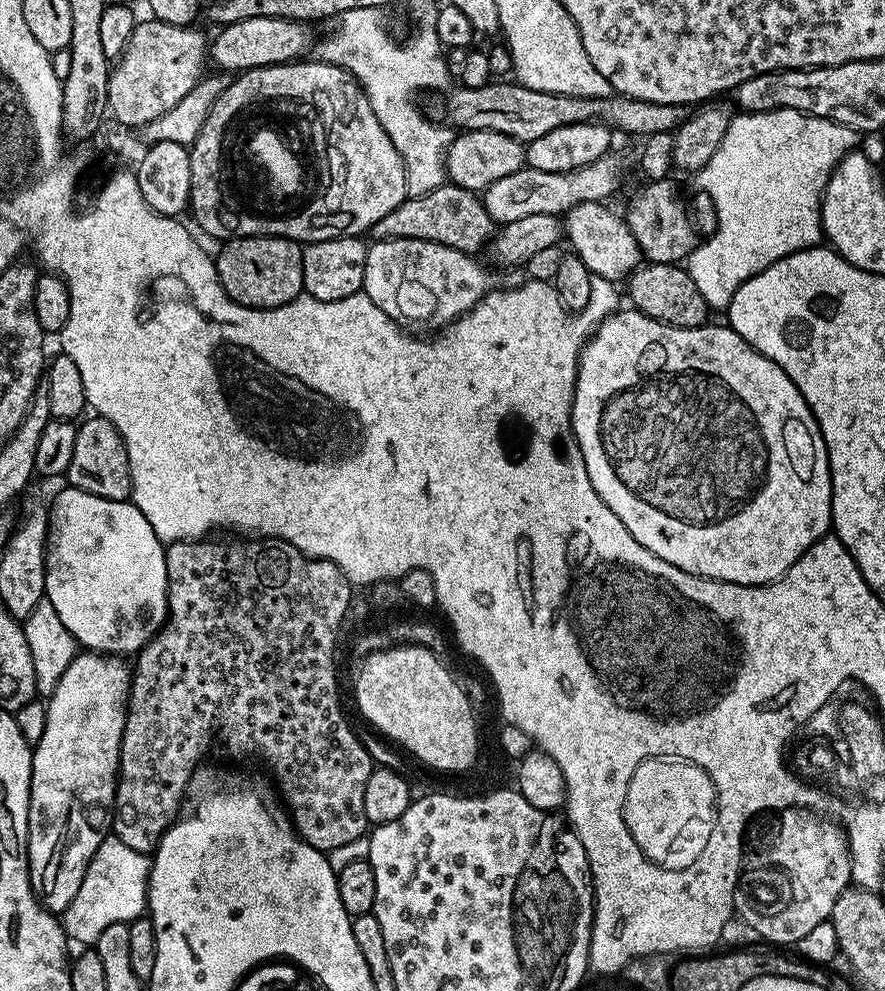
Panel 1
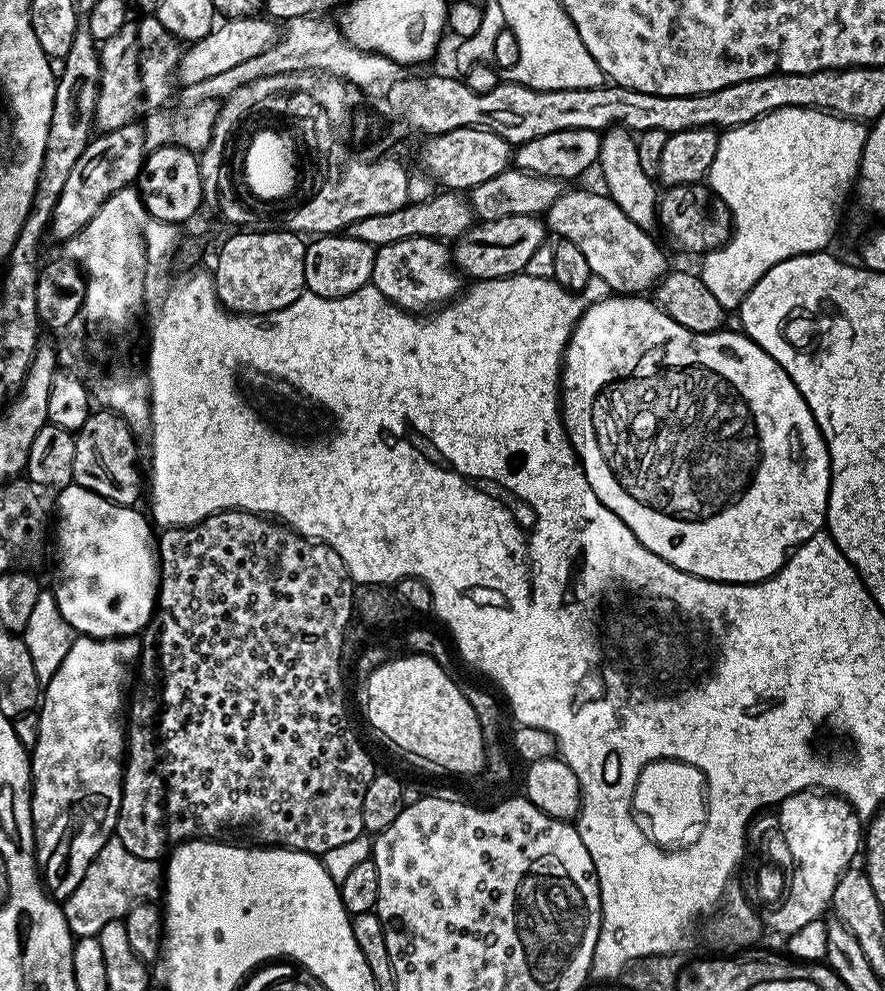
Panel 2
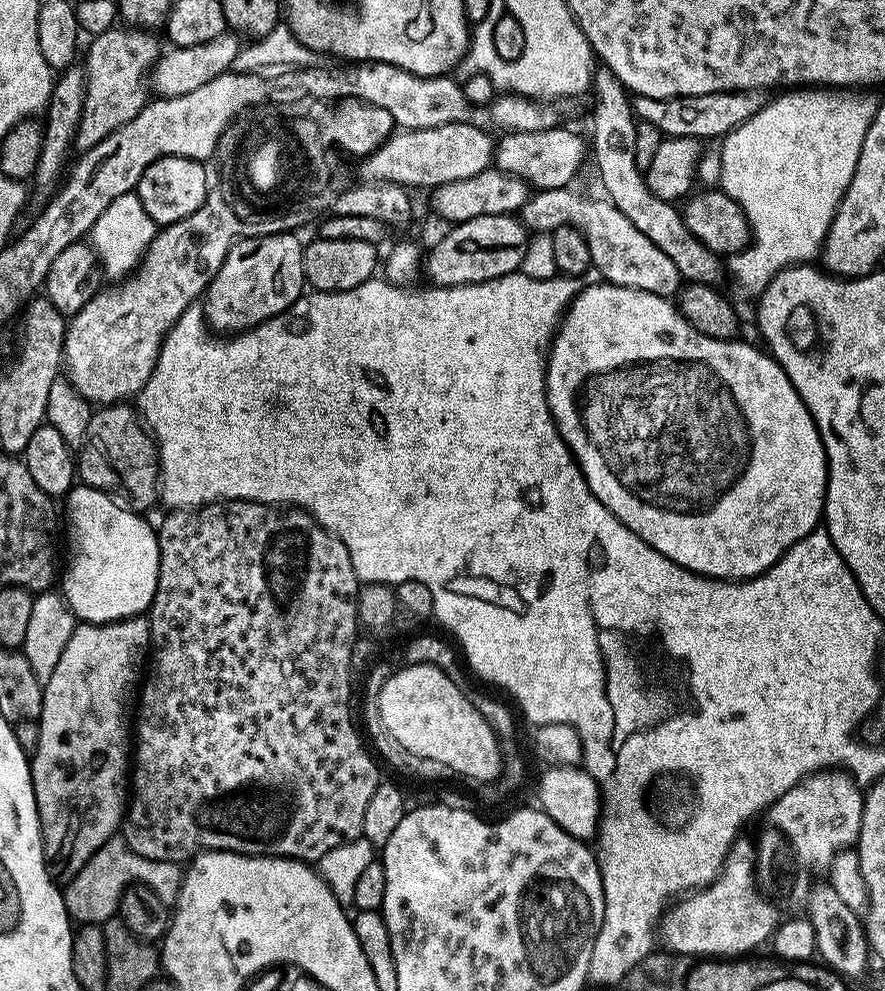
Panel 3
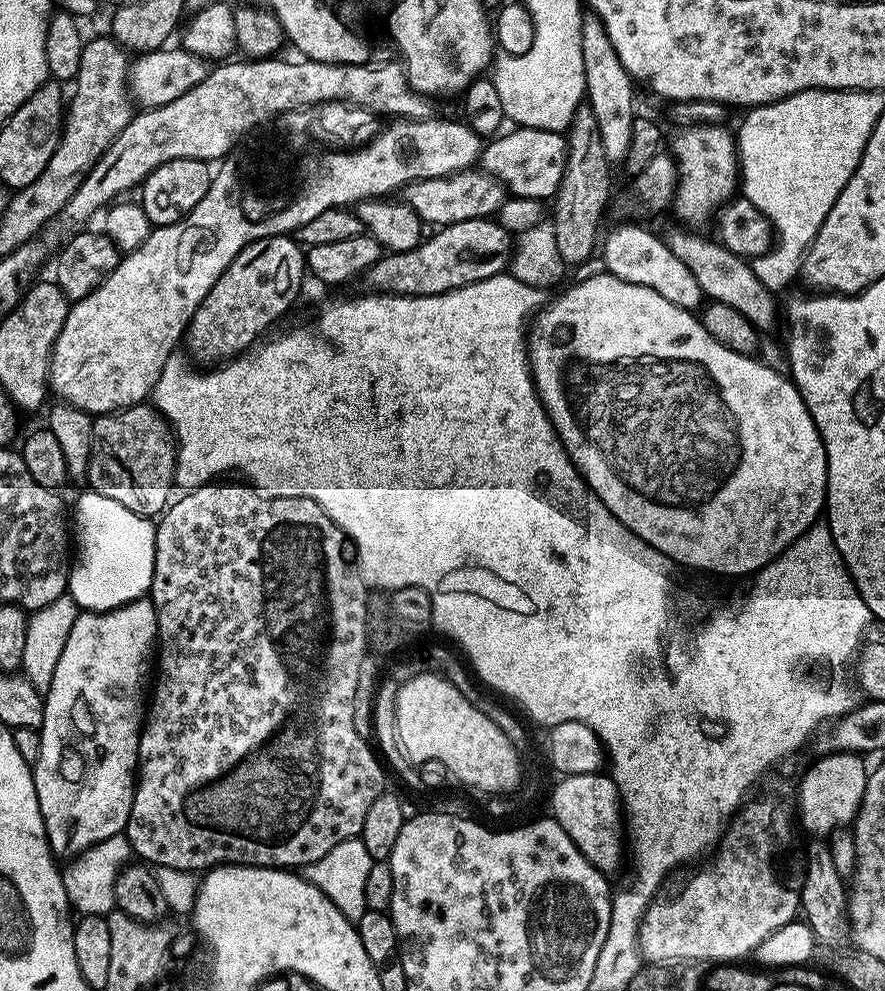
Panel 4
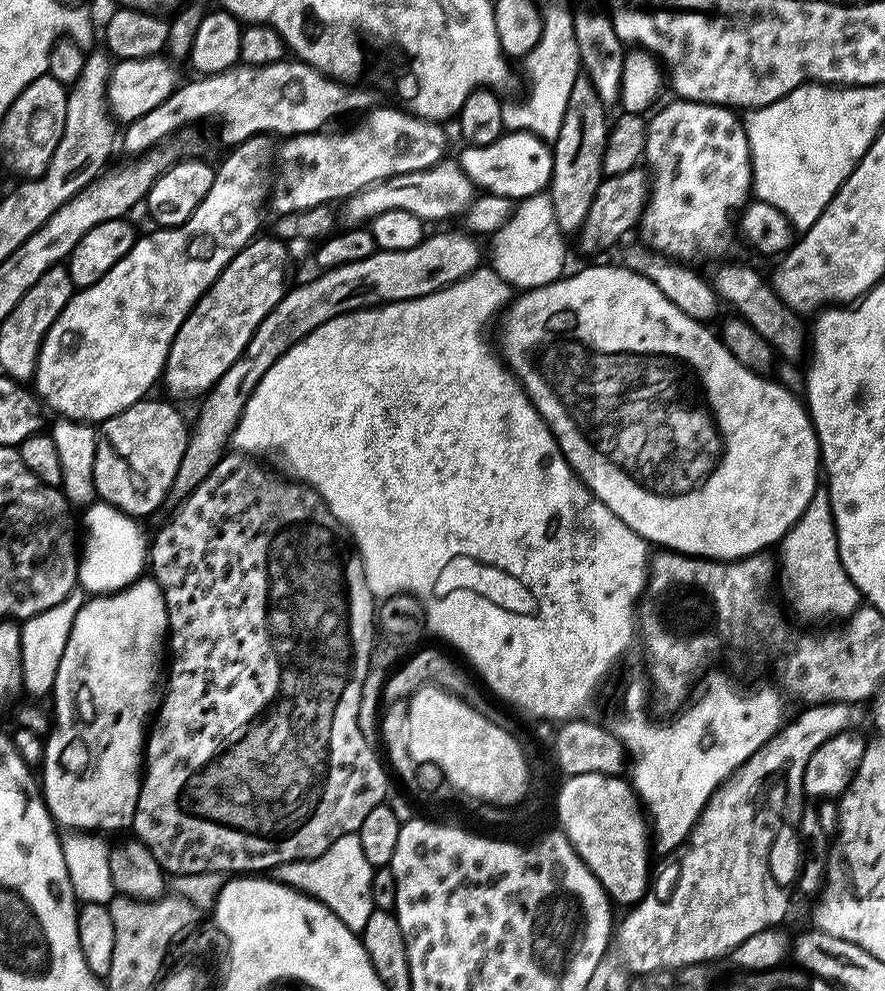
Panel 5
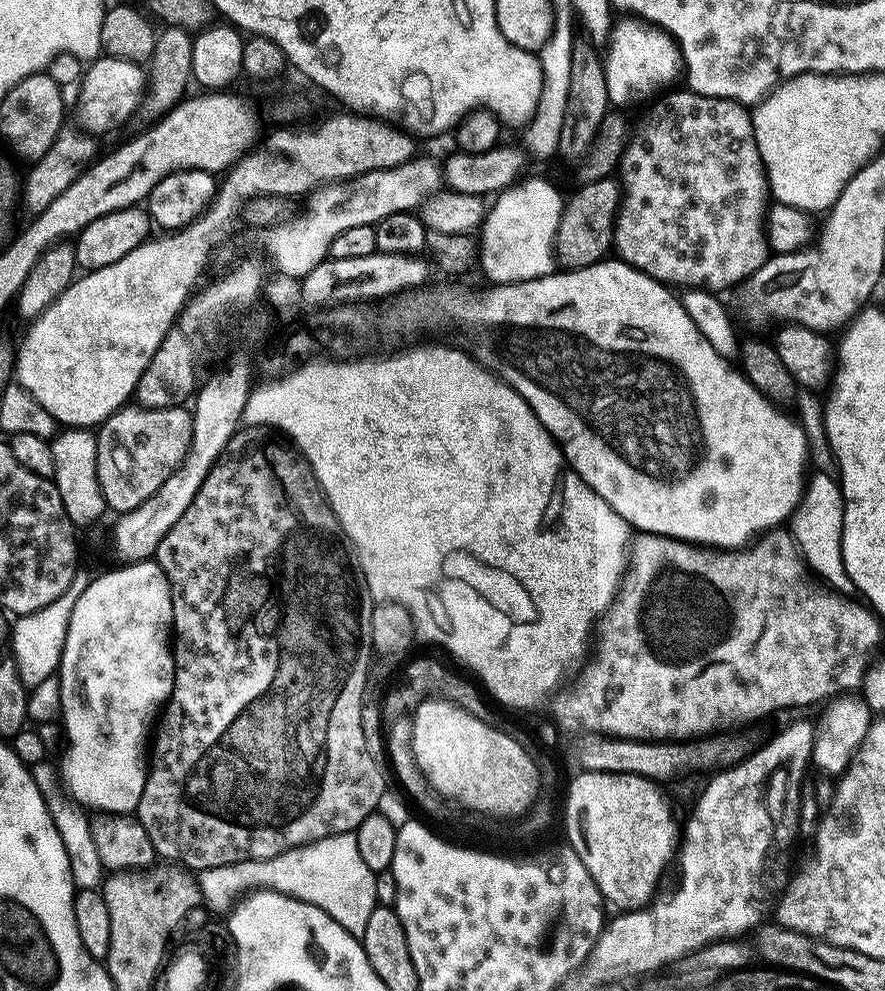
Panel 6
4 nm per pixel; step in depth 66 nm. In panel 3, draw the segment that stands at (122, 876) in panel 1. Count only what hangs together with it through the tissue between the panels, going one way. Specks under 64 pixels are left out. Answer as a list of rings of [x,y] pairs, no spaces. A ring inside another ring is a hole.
[[[114,835],[89,858],[86,866],[74,874],[72,880],[63,885],[62,891],[66,910],[77,925],[103,925],[117,915],[120,906],[120,895],[130,884],[144,884],[164,904],[175,905],[176,895],[180,892],[182,868],[174,860],[151,860],[134,854],[130,846],[119,835]]]

